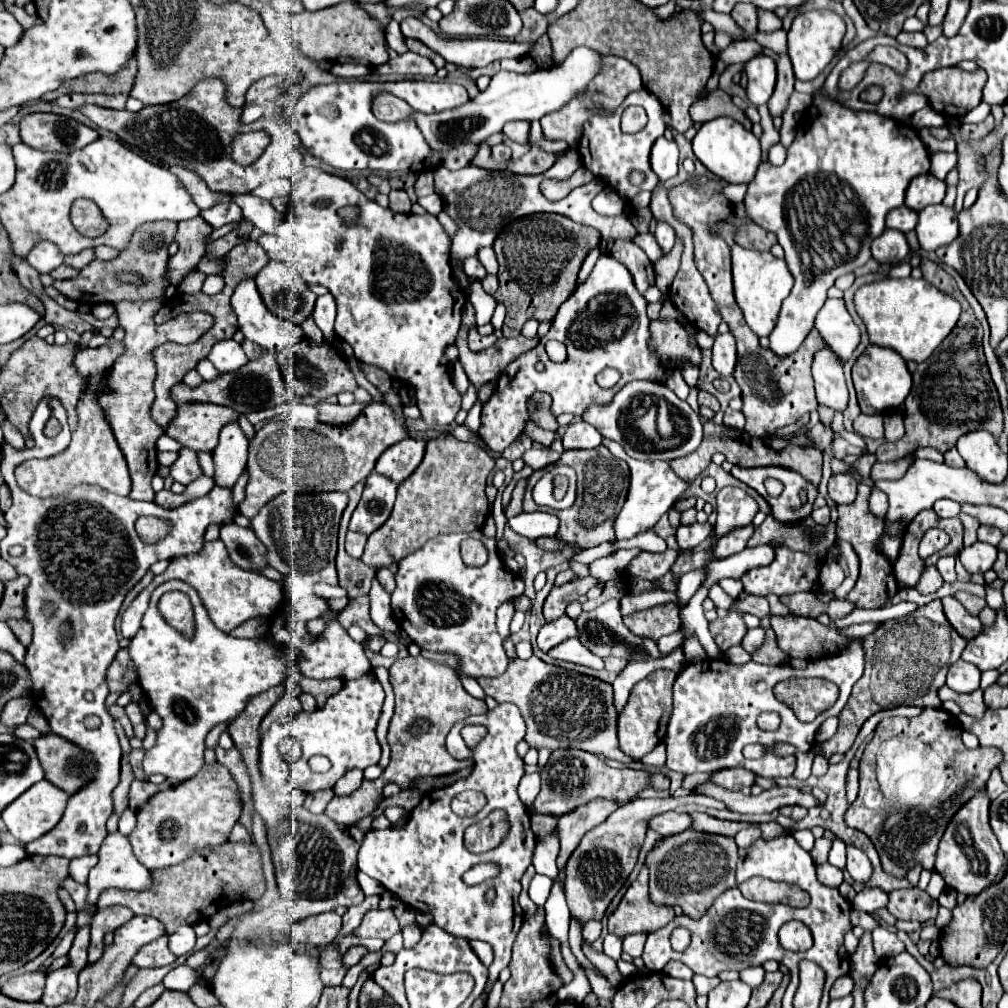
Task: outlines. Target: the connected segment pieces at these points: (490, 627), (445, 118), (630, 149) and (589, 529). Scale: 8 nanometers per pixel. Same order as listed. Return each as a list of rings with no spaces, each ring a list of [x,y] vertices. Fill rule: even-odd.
[[[482,531],[472,533],[450,533],[440,535],[428,541],[420,551],[404,557],[398,563],[396,573],[396,589],[392,591],[392,613],[398,625],[410,635],[410,639],[430,651],[430,653],[450,653],[460,661],[460,673],[472,679],[478,677],[498,677],[508,667],[508,655],[502,647],[500,635],[496,631],[496,609],[506,603],[510,597],[518,597],[524,593],[524,581],[520,575],[508,571],[498,555],[496,541],[482,535]],[[468,537],[480,539],[488,549],[488,563],[482,567],[468,567],[460,557],[460,543]]]
[[[576,47],[566,57],[564,63],[550,69],[538,69],[534,73],[524,73],[524,75],[500,71],[492,77],[488,89],[478,93],[476,99],[470,99],[468,103],[454,109],[446,109],[442,113],[416,115],[416,123],[426,143],[434,151],[450,151],[460,143],[478,145],[486,137],[494,133],[502,133],[502,127],[508,121],[534,121],[544,117],[546,113],[560,109],[564,103],[568,103],[568,99],[584,91],[584,87],[596,75],[598,67],[600,67],[600,53],[588,47]],[[450,133],[452,133],[452,143],[450,143]]]
[[[638,89],[638,91],[634,91],[634,93],[630,93],[630,95],[626,97],[626,101],[616,109],[614,115],[610,115],[610,117],[592,117],[592,119],[584,125],[584,137],[582,137],[580,145],[578,145],[578,153],[580,153],[580,157],[582,157],[584,167],[590,169],[598,179],[606,181],[606,183],[618,193],[618,197],[620,197],[624,203],[630,203],[640,191],[652,191],[652,189],[658,185],[658,181],[660,181],[660,179],[656,177],[656,173],[652,171],[652,167],[650,167],[650,149],[652,149],[654,141],[656,141],[660,135],[664,135],[666,123],[664,123],[664,117],[662,117],[662,115],[664,115],[664,107],[662,107],[660,99],[658,99],[656,95],[652,95],[648,89]],[[630,105],[640,105],[640,107],[644,107],[646,113],[648,113],[648,123],[646,123],[646,127],[644,127],[642,131],[634,133],[634,135],[626,135],[626,133],[622,133],[622,129],[620,129],[622,111],[624,111],[626,107],[630,107]],[[634,169],[646,173],[646,181],[644,181],[640,187],[634,187],[634,185],[630,185],[630,181],[628,181],[628,175],[630,175],[630,171],[634,171]]]
[[[604,445],[596,449],[570,449],[564,451],[558,465],[574,467],[578,475],[578,499],[582,505],[588,505],[588,517],[582,517],[582,511],[554,511],[560,519],[560,529],[556,533],[558,539],[568,543],[576,543],[584,549],[596,547],[600,543],[612,541],[612,519],[618,515],[624,505],[624,495],[628,493],[628,465],[626,461],[614,457]]]

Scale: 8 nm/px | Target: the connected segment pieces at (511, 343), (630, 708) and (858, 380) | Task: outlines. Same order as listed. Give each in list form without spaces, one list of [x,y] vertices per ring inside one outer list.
[[[464,329],[458,333],[458,339],[456,339],[456,347],[460,349],[458,361],[462,363],[470,383],[476,389],[480,389],[484,383],[496,379],[496,375],[500,375],[514,359],[518,359],[520,355],[524,355],[526,351],[530,351],[536,345],[538,345],[538,337],[526,339],[520,335],[518,339],[502,337],[484,351],[470,351]]]
[[[658,669],[652,671],[648,677],[638,681],[632,687],[630,699],[624,707],[624,711],[618,717],[618,739],[620,739],[620,749],[634,757],[642,759],[648,755],[658,743],[664,741],[666,735],[666,725],[672,715],[672,685],[674,685],[676,673],[670,669]]]
[[[870,345],[858,357],[858,361],[852,367],[852,379],[854,379],[856,393],[858,393],[860,409],[866,415],[876,415],[876,413],[884,413],[888,409],[900,407],[912,389],[912,375],[902,355],[896,353],[894,349],[886,349],[878,345]]]

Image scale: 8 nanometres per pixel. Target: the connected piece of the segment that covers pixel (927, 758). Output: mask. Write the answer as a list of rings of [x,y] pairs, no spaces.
[[[924,707],[916,717],[886,717],[878,723],[872,741],[866,745],[859,763],[859,792],[856,801],[846,811],[848,827],[864,831],[876,851],[880,853],[882,865],[888,873],[904,877],[910,867],[922,863],[924,869],[934,867],[938,841],[956,815],[956,811],[970,801],[976,793],[986,789],[986,781],[1002,763],[1002,753],[998,749],[988,749],[988,759],[980,759],[978,749],[960,747],[958,741],[958,719],[944,709]]]

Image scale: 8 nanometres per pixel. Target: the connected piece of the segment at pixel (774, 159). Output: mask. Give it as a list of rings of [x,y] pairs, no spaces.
[[[782,143],[772,145],[770,151],[768,151],[768,161],[770,161],[772,165],[782,165],[784,159],[786,159],[786,147],[784,147]]]

